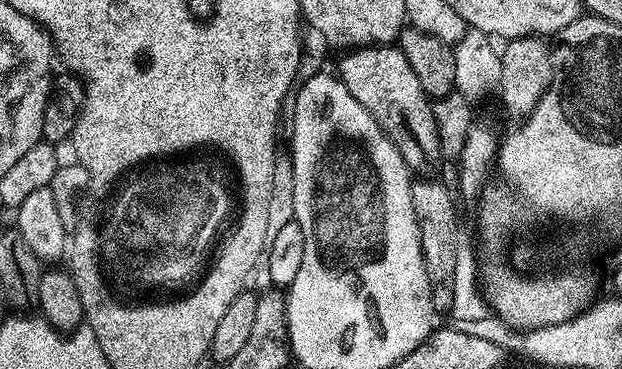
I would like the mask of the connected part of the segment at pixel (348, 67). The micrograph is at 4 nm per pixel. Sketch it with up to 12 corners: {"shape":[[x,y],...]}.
{"shape":[[401,48],[345,54],[337,76],[411,174],[443,160],[432,99]]}

